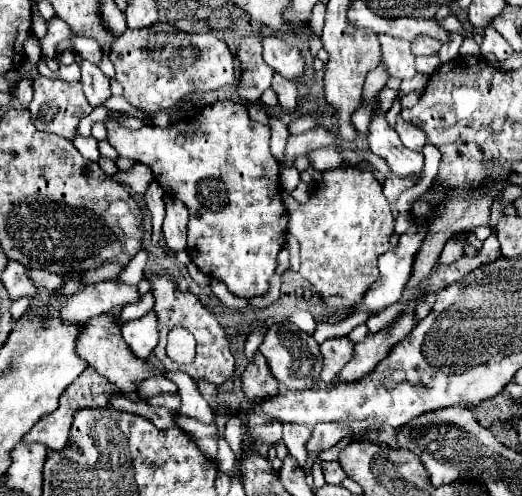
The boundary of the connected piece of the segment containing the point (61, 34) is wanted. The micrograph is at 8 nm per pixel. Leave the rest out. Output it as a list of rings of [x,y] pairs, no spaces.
[[[54,16],[50,20],[46,36],[40,39],[40,47],[43,52],[41,59],[54,58],[56,46],[68,38],[72,38],[72,30],[68,28],[68,24],[64,24],[64,20]]]

